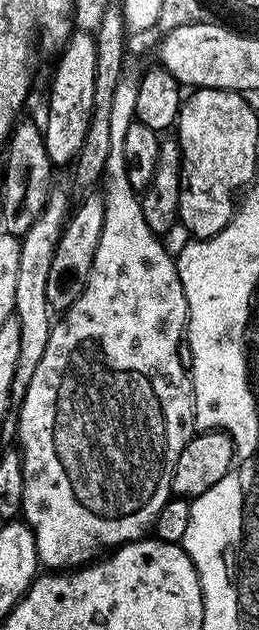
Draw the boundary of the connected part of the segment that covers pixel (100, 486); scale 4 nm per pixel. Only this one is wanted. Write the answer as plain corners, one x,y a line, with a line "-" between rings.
127,71
123,73
113,94
113,109
110,112
109,122
109,155
101,180
105,219
101,223
101,239
97,239
97,251
93,255
93,267
89,267
85,291
81,291
77,303
69,306
60,316
63,318
60,321
58,318
52,324
45,355
41,355
41,364
33,375
33,383
29,383
25,399
18,406
19,413
17,409
17,445
21,450
25,479
21,517
33,531
39,564
47,571
74,571
94,562
100,555
118,549
120,545
146,538
161,507
165,507
165,503
172,496
173,463
177,463
181,447
185,447
185,443
193,436
193,430
196,428
195,394
191,392
191,379
185,368
184,358
183,361
179,358
179,345
181,349
187,327
187,300
179,278
179,267
176,258
172,254
170,257
166,247
159,242
162,240
153,231
149,231
149,223
145,223
145,215
141,211
140,194
129,183
129,175
125,175
125,131
129,131
129,127
136,120
138,86
139,77

